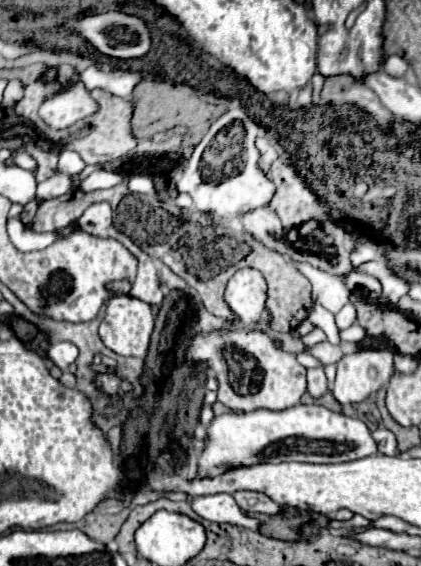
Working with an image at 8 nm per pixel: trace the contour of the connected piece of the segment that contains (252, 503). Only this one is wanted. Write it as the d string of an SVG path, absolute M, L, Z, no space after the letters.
M237 491L233 493L233 499L245 513L261 513L261 515L279 515L283 511L281 505L271 501L265 493L257 491Z

